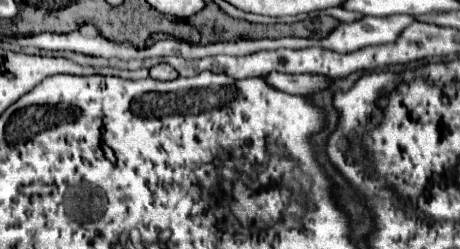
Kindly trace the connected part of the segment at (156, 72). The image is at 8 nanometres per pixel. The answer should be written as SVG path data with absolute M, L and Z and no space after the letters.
M158 64L158 66L150 68L150 78L166 82L166 80L174 80L174 78L178 78L178 72L176 72L172 66L168 66L168 64Z

